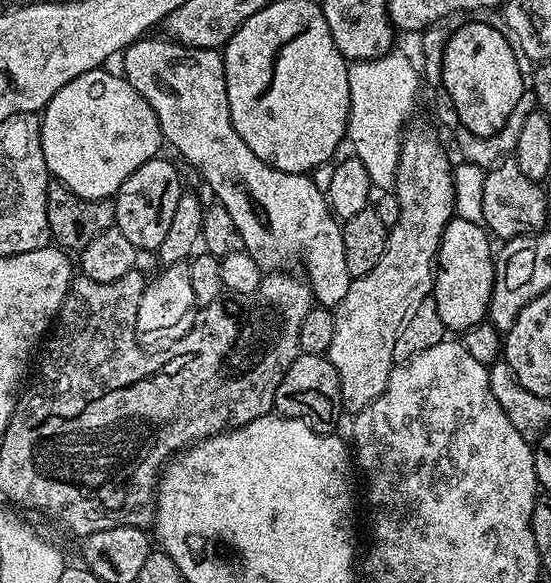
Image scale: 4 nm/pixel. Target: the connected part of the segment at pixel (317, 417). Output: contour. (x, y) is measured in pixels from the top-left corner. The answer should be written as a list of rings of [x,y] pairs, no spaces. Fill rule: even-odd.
[[[300,353],[277,388],[275,410],[282,417],[309,424],[309,428],[313,428],[313,432],[318,434],[336,433],[335,425],[339,422],[339,414],[344,413],[341,380],[337,376],[337,368],[333,368],[333,364],[324,355]]]

